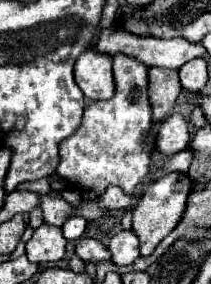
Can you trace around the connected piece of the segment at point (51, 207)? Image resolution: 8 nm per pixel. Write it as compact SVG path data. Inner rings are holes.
M41 195L41 209L45 215L45 221L49 225L63 225L69 217L77 215L75 205L69 205L65 199L63 201L55 201L51 195Z

